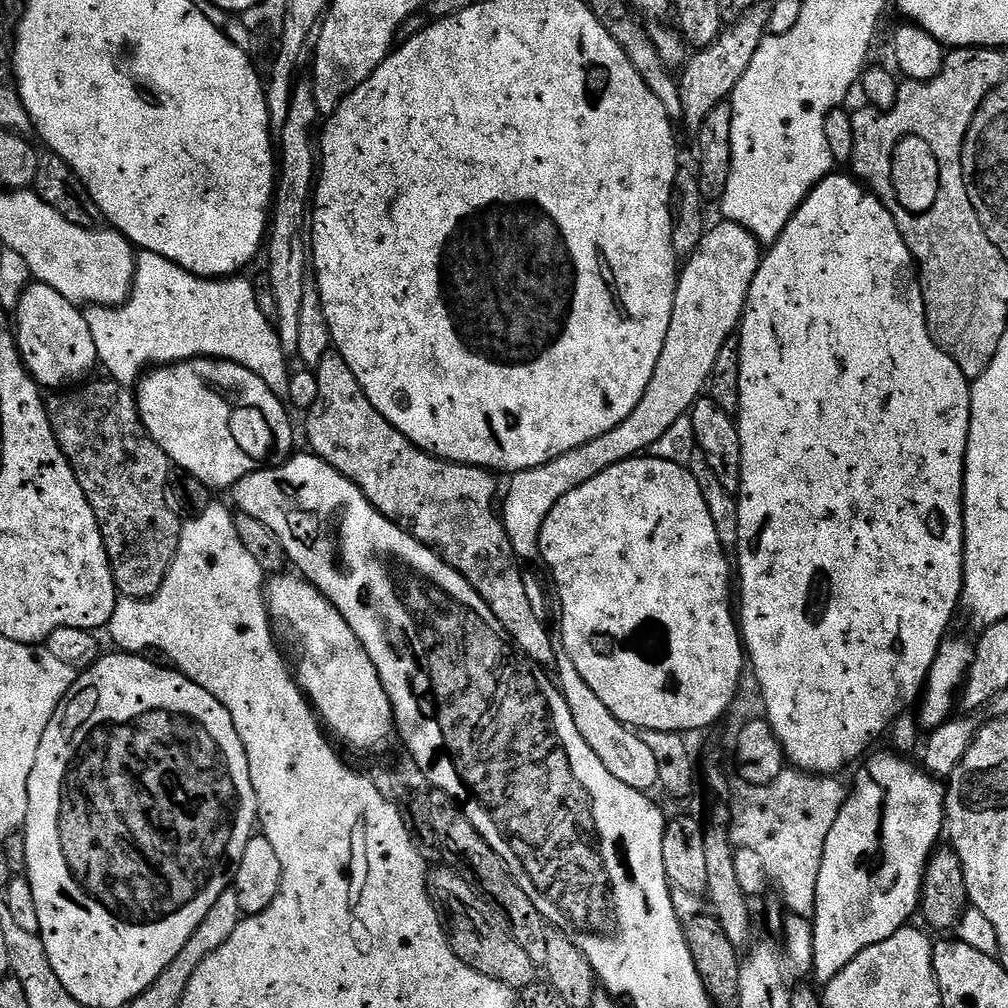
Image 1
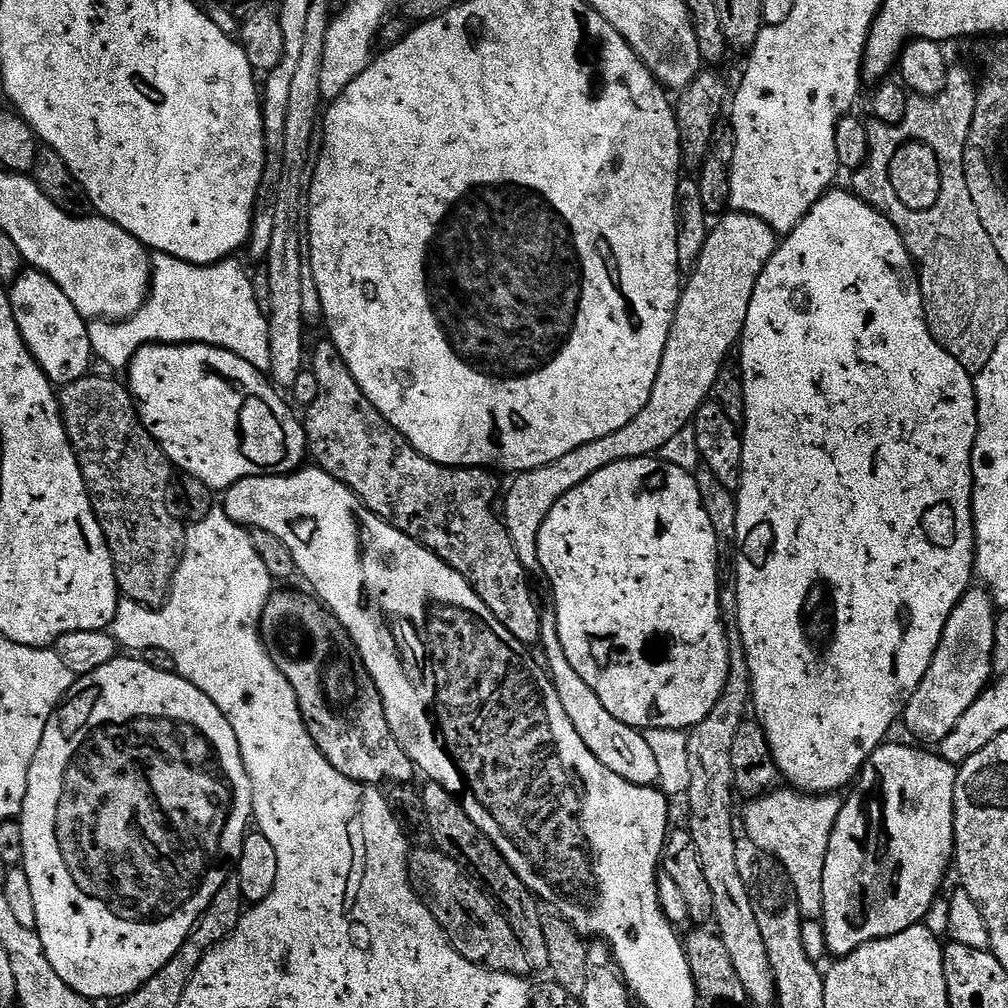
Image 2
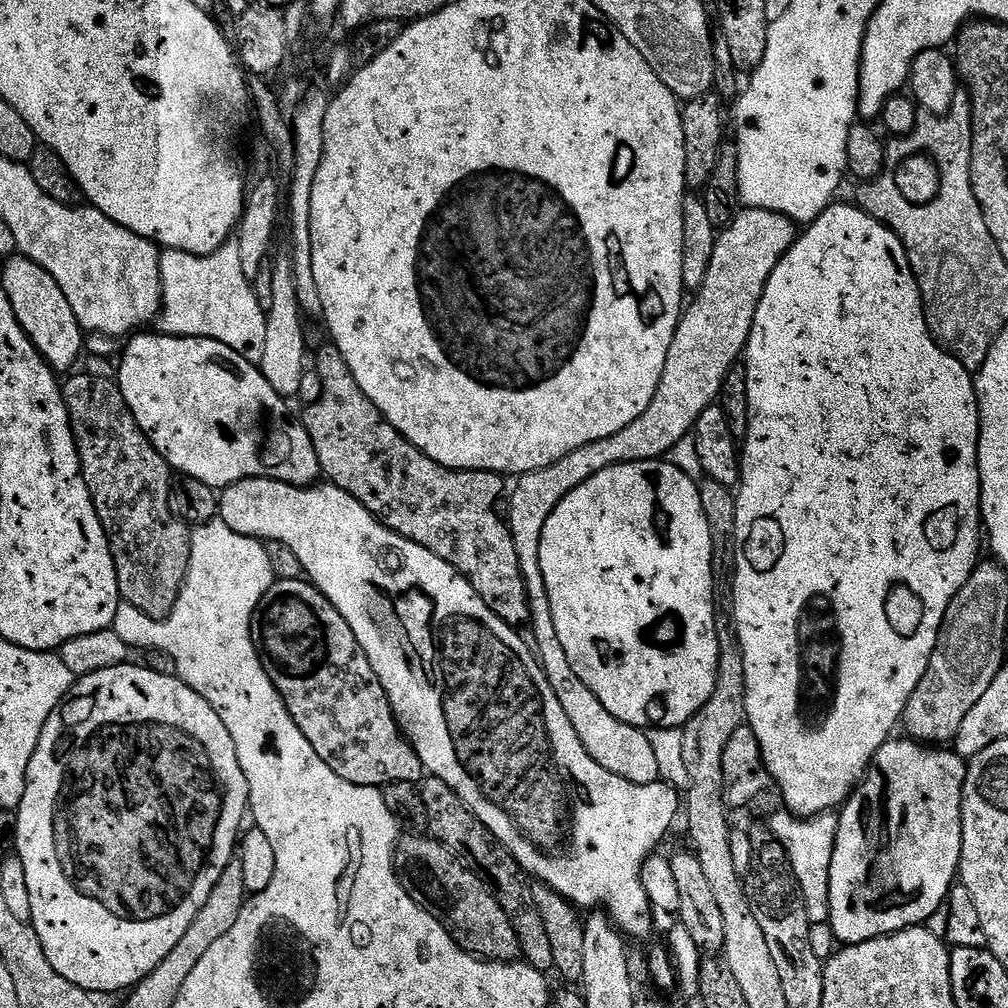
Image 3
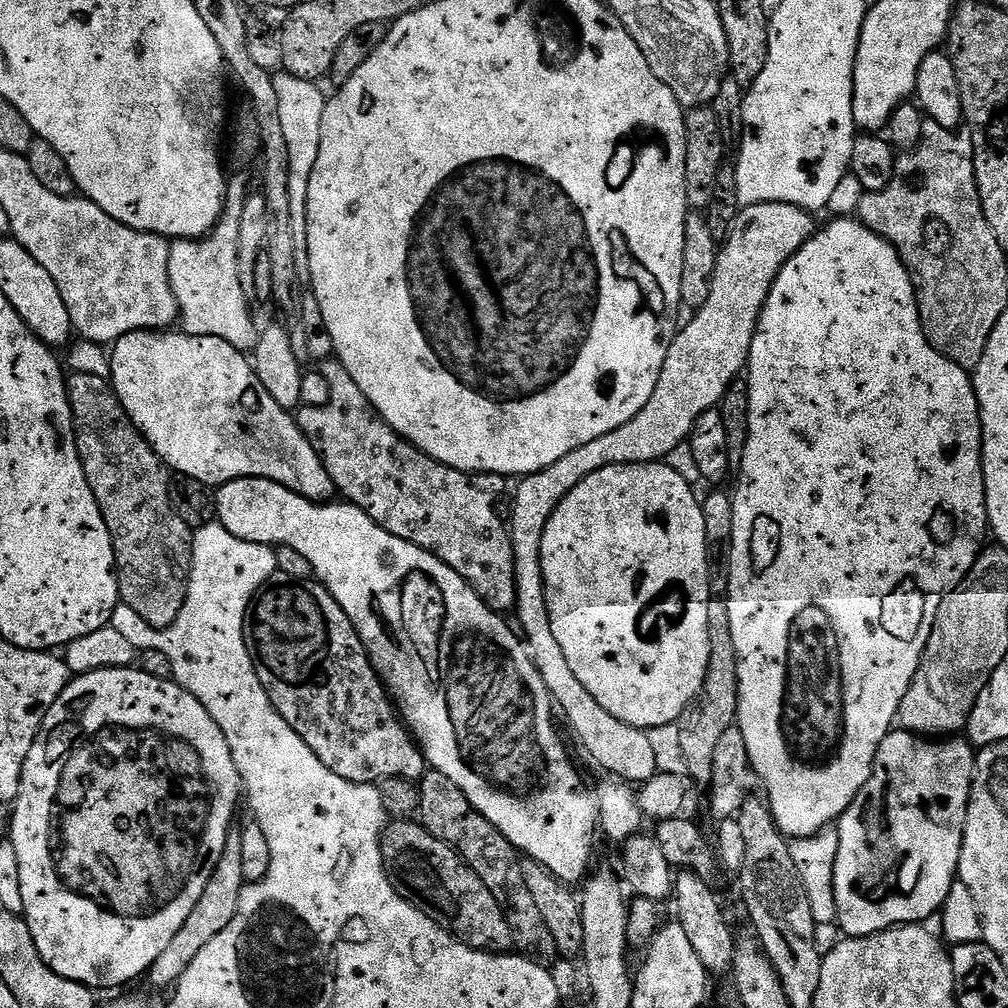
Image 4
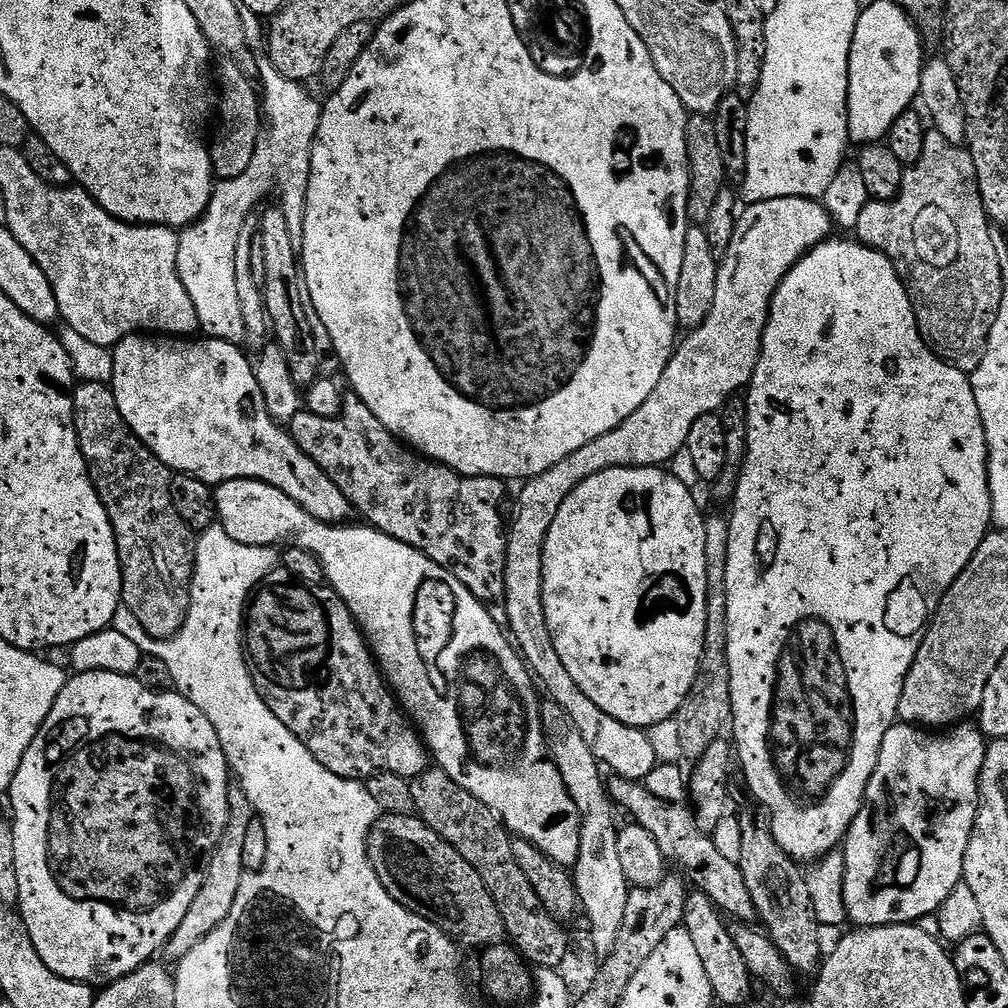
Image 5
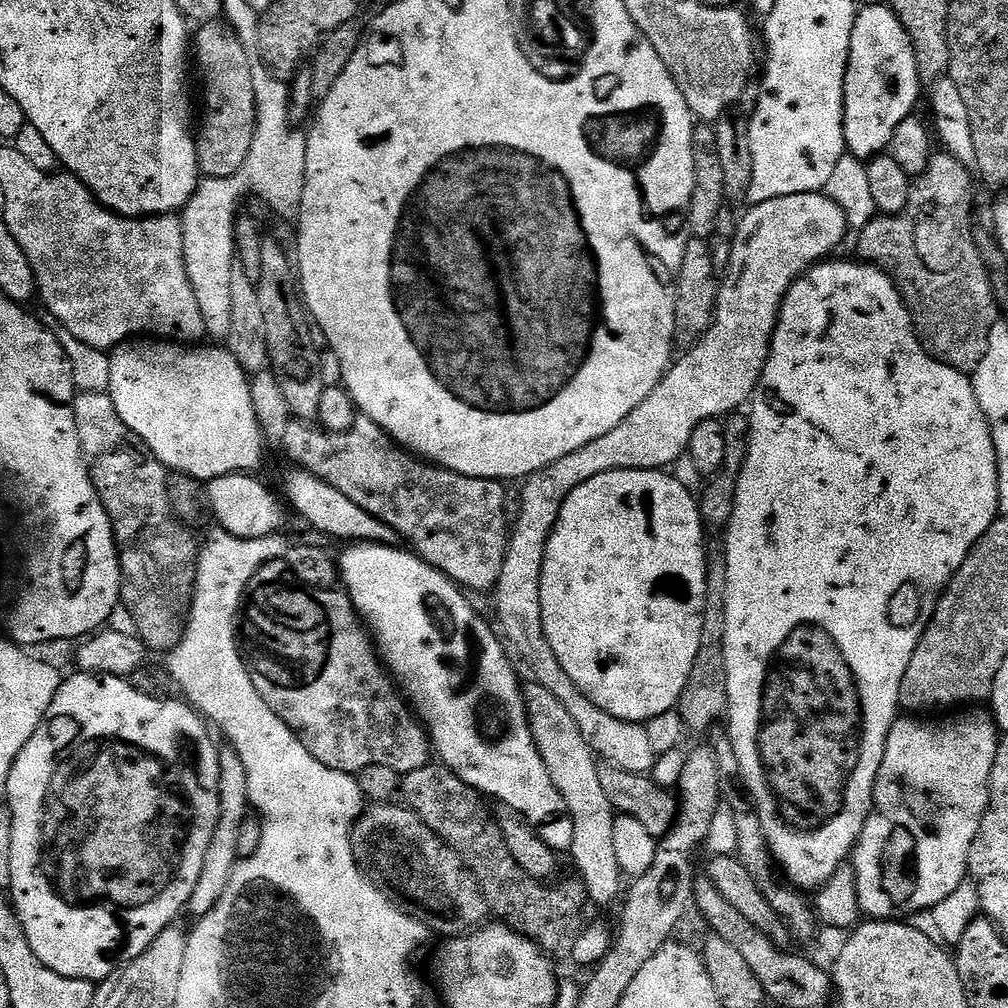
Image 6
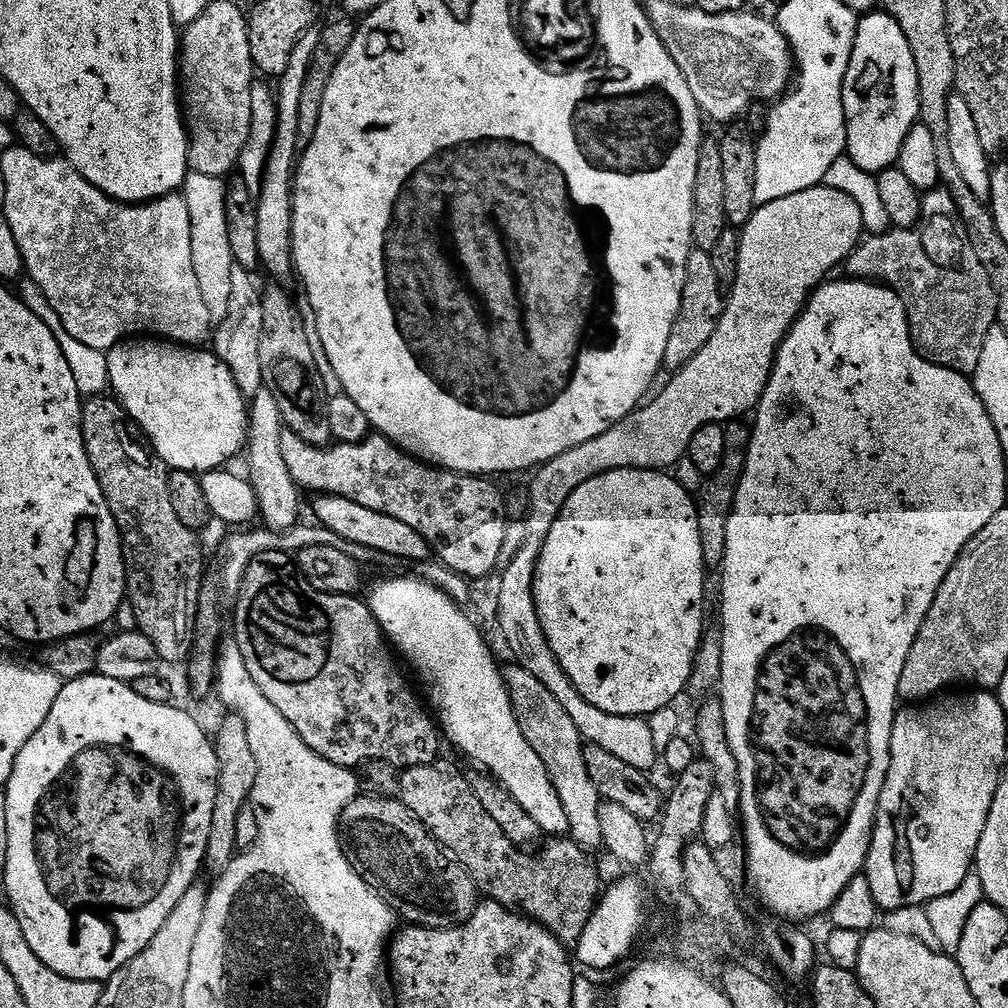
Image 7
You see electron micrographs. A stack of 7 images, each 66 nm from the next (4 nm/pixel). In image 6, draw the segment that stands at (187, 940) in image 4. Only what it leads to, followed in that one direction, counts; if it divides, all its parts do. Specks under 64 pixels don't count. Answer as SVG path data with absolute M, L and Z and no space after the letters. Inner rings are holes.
M224 746L219 749L220 754L220 818L210 840L210 850L206 850L206 862L202 862L202 878L198 878L198 886L194 886L194 894L190 898L187 911L193 912L196 918L209 916L218 906L218 902L226 894L230 880L241 858L238 854L238 837L242 831L242 822L250 815L250 782L248 771L242 764L242 758L236 749Z

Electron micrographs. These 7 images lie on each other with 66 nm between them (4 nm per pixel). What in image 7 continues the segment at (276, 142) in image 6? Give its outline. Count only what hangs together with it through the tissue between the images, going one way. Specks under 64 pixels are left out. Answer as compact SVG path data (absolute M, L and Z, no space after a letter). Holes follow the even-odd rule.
M189 171L182 189L184 201L190 210L190 250L194 254L194 274L198 274L198 286L202 289L206 310L216 322L226 318L226 310L230 307L230 270L235 267L226 218L229 193L224 192L224 184L225 181L219 176Z

